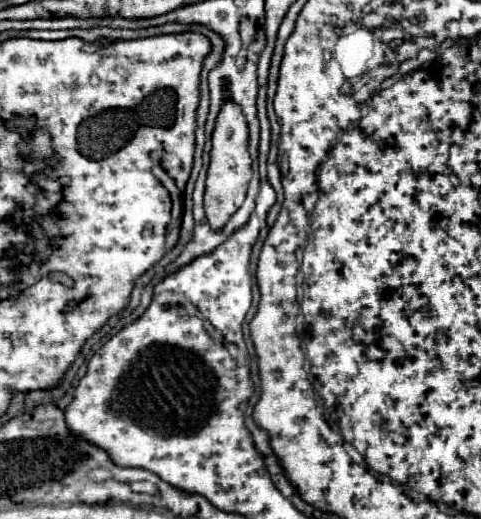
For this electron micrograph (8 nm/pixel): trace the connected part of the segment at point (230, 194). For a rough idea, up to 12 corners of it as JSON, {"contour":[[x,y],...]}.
{"contour":[[226,102],[212,134],[204,210],[214,230],[252,178],[248,126]]}

